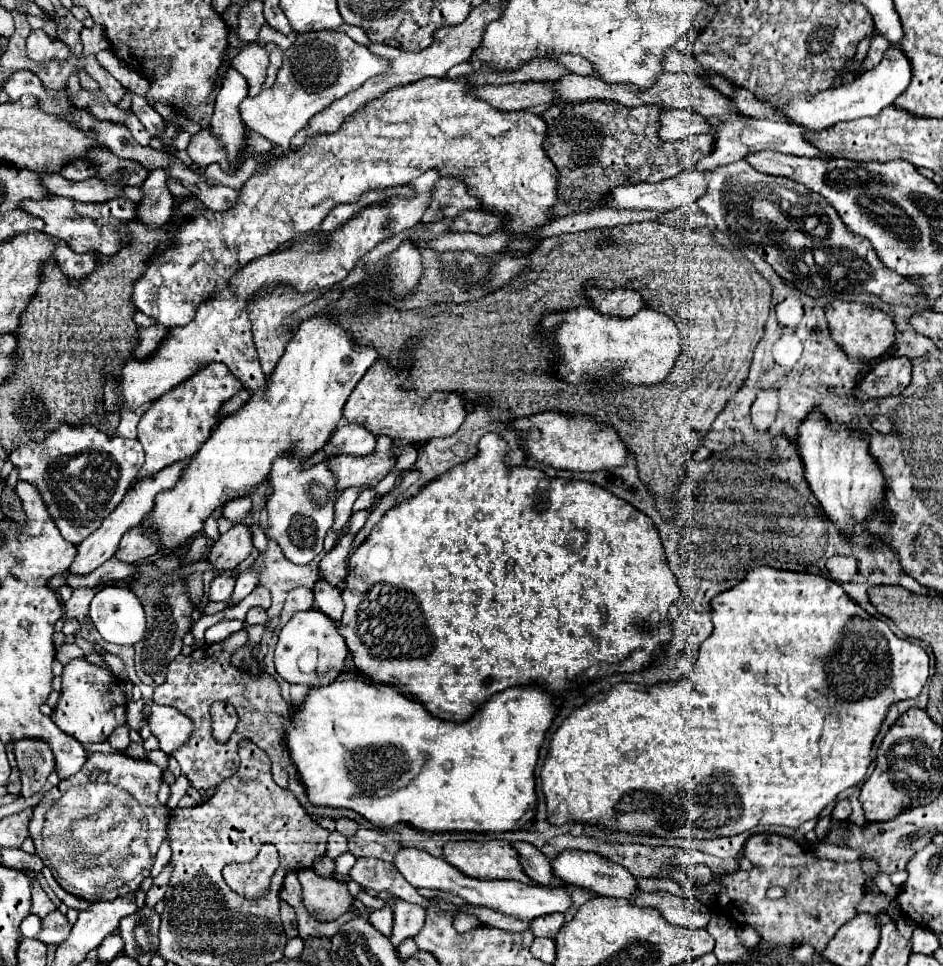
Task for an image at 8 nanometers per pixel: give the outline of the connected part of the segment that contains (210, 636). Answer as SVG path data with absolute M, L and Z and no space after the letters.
M223 620L215 626L211 626L207 632L205 632L205 638L207 638L207 644L215 644L215 642L223 642L223 638L229 638L231 634L239 632L245 628L245 622L241 620Z

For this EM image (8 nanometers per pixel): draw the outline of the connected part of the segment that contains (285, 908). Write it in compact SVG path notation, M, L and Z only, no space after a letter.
M281 902L281 922L283 922L287 938L289 940L295 938L297 936L297 916L295 916L295 910L287 902Z

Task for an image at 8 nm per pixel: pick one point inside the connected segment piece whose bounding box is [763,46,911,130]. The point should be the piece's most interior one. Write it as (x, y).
(865, 96)

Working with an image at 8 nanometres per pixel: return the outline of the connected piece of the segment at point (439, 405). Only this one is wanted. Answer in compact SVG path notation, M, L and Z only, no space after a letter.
M377 360L351 392L343 408L345 420L365 426L375 438L399 436L407 438L413 444L423 444L435 436L455 434L467 416L463 398L459 398L459 394L435 392L423 400L415 392L401 388L401 382L405 382L405 378L407 374L403 374L403 368L391 368L387 362Z

